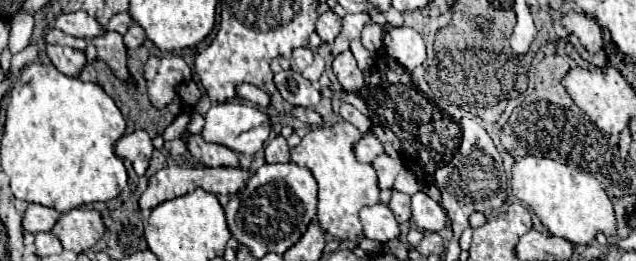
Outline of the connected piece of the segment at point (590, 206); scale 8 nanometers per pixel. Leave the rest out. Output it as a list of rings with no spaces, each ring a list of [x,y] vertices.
[[[526,155],[512,165],[512,193],[518,201],[530,205],[544,227],[556,235],[572,241],[574,245],[586,245],[596,239],[598,231],[606,235],[614,233],[614,209],[600,187],[600,183],[582,171],[574,171],[568,165],[546,157]]]

